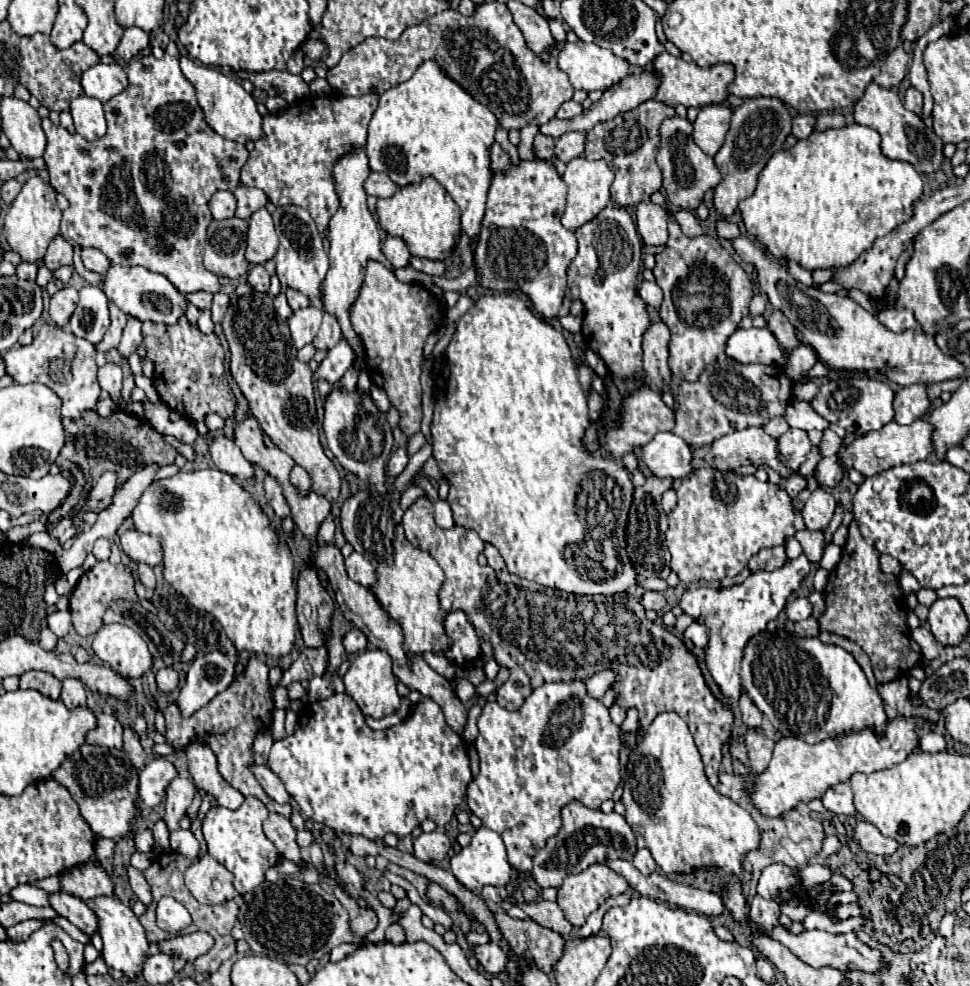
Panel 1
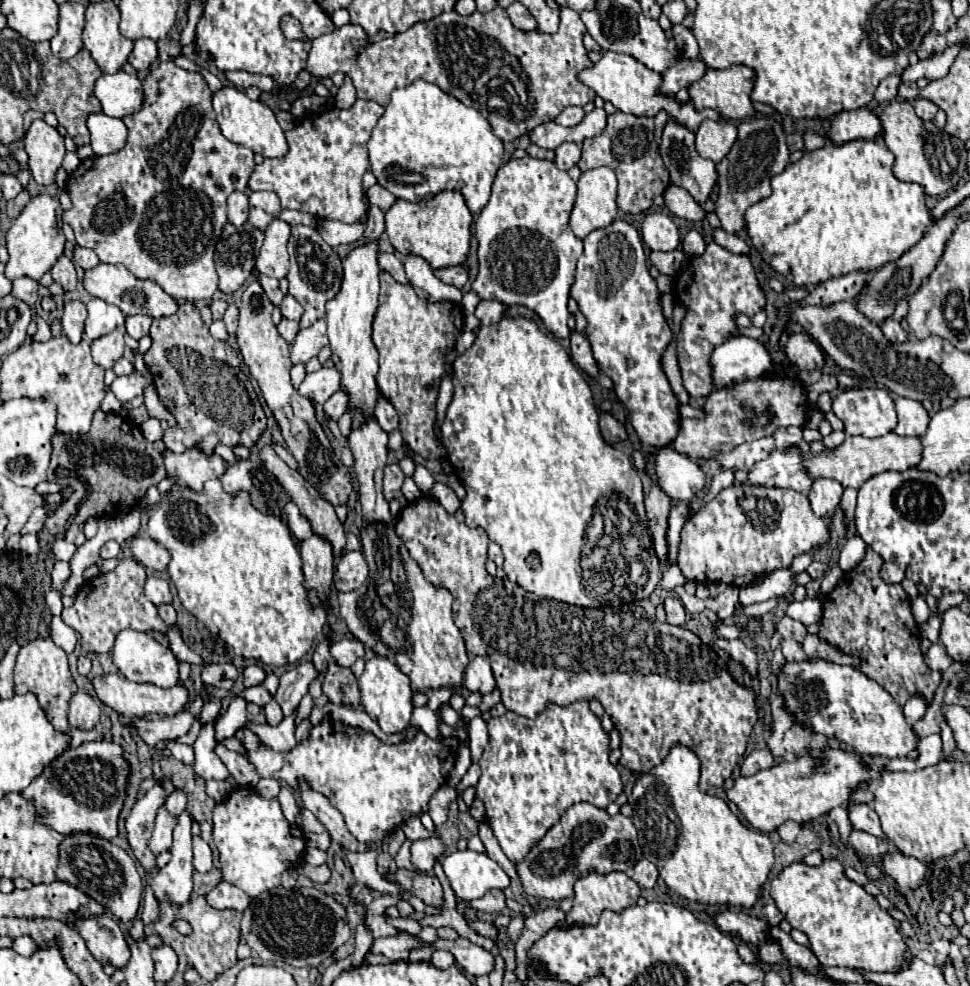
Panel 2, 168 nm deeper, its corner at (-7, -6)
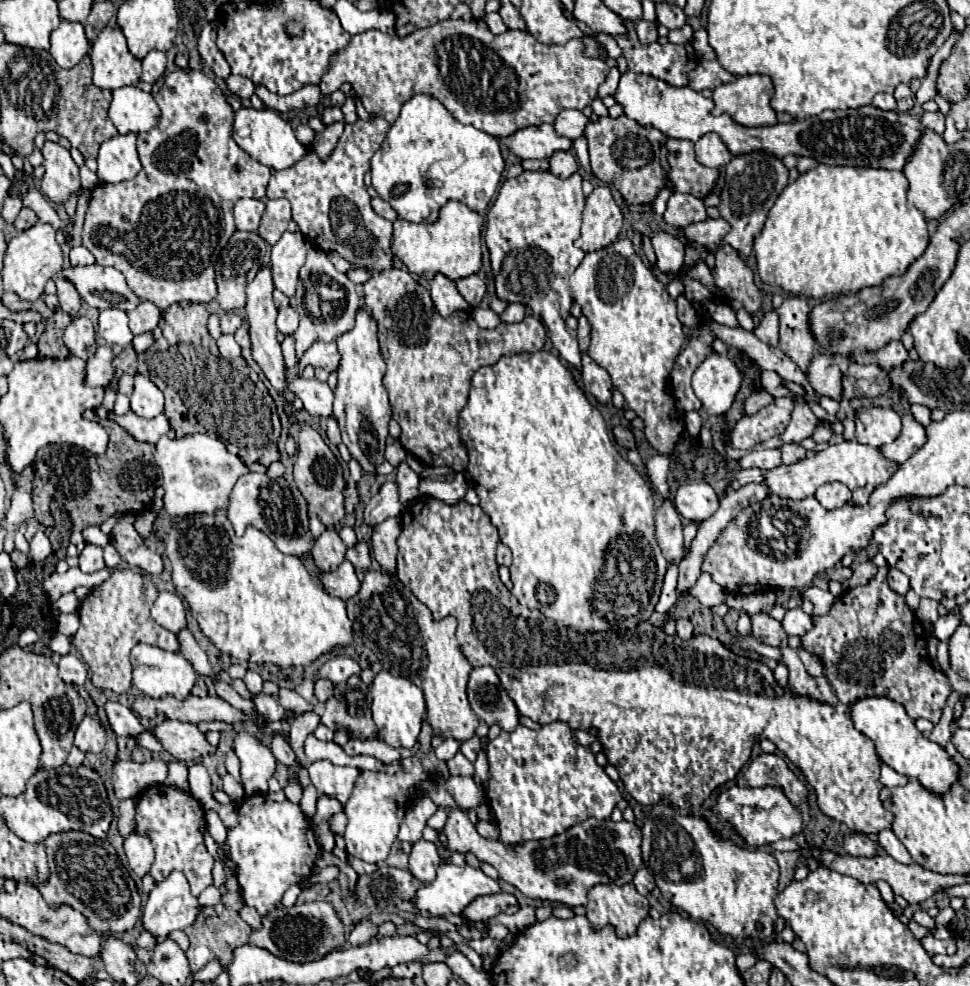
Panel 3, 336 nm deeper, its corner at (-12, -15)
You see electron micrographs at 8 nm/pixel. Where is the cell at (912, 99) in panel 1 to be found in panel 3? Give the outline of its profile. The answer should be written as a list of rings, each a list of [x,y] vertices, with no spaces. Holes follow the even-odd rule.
[[[926,112],[922,114],[922,126],[934,130],[936,134],[944,134],[944,114],[942,112]]]

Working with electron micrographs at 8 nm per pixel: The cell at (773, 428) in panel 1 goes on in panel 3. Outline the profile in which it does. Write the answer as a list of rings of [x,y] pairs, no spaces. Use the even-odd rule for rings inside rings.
[[[784,444],[780,452],[782,452],[782,464],[794,464],[806,456],[806,450],[800,444]]]

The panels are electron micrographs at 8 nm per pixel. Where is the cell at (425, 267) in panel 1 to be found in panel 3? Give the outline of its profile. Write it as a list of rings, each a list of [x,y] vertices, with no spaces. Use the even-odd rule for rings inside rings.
[[[472,274],[472,276],[466,276],[466,278],[460,278],[456,280],[456,286],[458,286],[458,292],[464,296],[464,300],[470,304],[470,306],[478,306],[486,294],[486,284],[480,280],[480,276]]]

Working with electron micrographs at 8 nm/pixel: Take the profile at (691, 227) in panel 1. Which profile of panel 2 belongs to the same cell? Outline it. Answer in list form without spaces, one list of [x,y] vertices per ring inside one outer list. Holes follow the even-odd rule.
[[[689,229],[687,235],[685,235],[683,241],[681,241],[681,247],[683,247],[683,251],[685,251],[687,255],[691,255],[691,257],[701,255],[701,253],[705,251],[705,239],[703,239],[701,231]]]

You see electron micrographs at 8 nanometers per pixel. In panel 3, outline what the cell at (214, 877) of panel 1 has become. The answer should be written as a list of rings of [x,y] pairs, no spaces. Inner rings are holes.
[[[244,906],[242,910],[240,910],[240,916],[252,926],[252,930],[260,930],[260,924],[262,924],[262,920],[260,920],[260,914],[254,910],[254,908],[250,908],[250,906]]]

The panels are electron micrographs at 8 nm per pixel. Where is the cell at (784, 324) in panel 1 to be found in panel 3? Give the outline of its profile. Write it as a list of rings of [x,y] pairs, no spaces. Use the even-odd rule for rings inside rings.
[[[816,354],[810,362],[808,382],[818,396],[828,396],[840,402],[842,398],[842,372],[834,358],[828,354]]]

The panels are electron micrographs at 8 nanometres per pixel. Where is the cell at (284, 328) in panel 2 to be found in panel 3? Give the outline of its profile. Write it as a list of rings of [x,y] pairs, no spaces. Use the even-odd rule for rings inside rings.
[[[286,336],[282,342],[282,354],[284,354],[284,364],[286,368],[296,368],[296,352],[294,352],[294,338]]]

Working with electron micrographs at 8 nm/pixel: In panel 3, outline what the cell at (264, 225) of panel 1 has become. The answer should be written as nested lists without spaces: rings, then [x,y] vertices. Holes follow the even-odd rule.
[[[284,232],[278,244],[272,248],[270,266],[274,274],[274,286],[286,296],[294,296],[298,284],[298,272],[306,260],[308,242],[300,232]]]

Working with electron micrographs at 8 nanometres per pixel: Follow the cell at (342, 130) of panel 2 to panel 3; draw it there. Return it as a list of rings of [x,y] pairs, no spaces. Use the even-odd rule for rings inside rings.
[[[374,116],[374,120],[366,122],[366,120],[356,120],[354,124],[346,124],[334,152],[330,154],[330,158],[326,162],[322,162],[312,150],[306,154],[304,160],[300,160],[296,166],[288,168],[288,170],[280,170],[274,172],[266,190],[268,198],[286,198],[292,204],[292,220],[298,224],[300,232],[304,234],[304,238],[324,250],[324,252],[338,252],[346,262],[350,262],[354,268],[364,268],[370,270],[372,274],[384,272],[392,268],[392,222],[384,220],[382,216],[378,216],[372,206],[370,206],[370,196],[366,192],[364,186],[364,174],[370,170],[370,160],[374,156],[374,152],[380,148],[380,144],[384,142],[384,136],[388,134],[390,124],[380,118]]]

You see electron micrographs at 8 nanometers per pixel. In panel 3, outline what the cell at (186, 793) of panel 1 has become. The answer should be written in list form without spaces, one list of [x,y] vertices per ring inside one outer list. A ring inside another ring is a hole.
[[[172,872],[150,892],[142,912],[144,930],[156,940],[164,940],[172,930],[184,930],[200,912],[198,900],[190,894],[182,872]]]

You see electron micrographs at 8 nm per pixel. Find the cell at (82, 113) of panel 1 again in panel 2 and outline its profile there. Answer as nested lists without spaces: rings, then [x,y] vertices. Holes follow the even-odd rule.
[[[91,113],[87,127],[91,131],[91,147],[95,155],[109,155],[125,145],[127,127],[121,119],[103,113]]]

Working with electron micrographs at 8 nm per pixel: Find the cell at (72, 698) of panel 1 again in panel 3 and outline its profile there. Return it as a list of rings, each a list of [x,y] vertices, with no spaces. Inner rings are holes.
[[[84,716],[84,720],[80,722],[80,726],[76,730],[74,746],[80,748],[82,752],[100,754],[104,750],[104,744],[106,744],[106,736],[104,736],[102,728],[98,726],[98,722],[92,720],[90,716]]]

